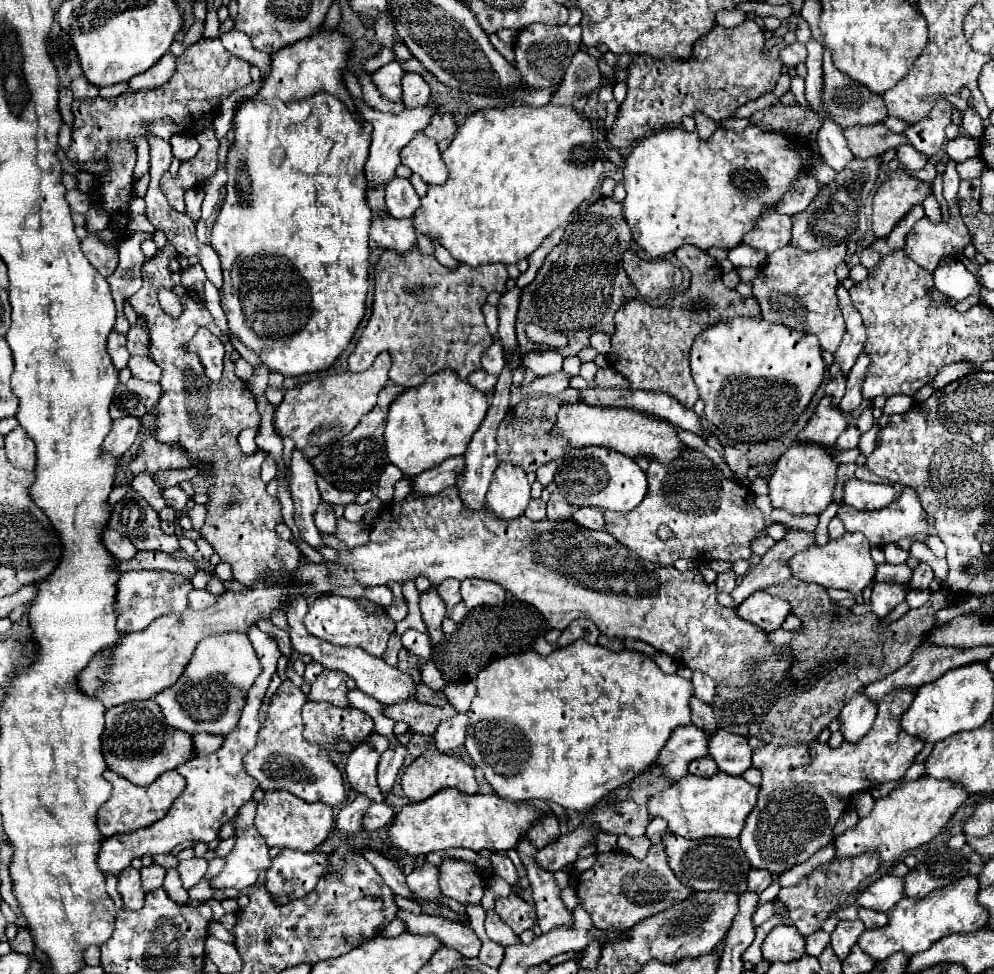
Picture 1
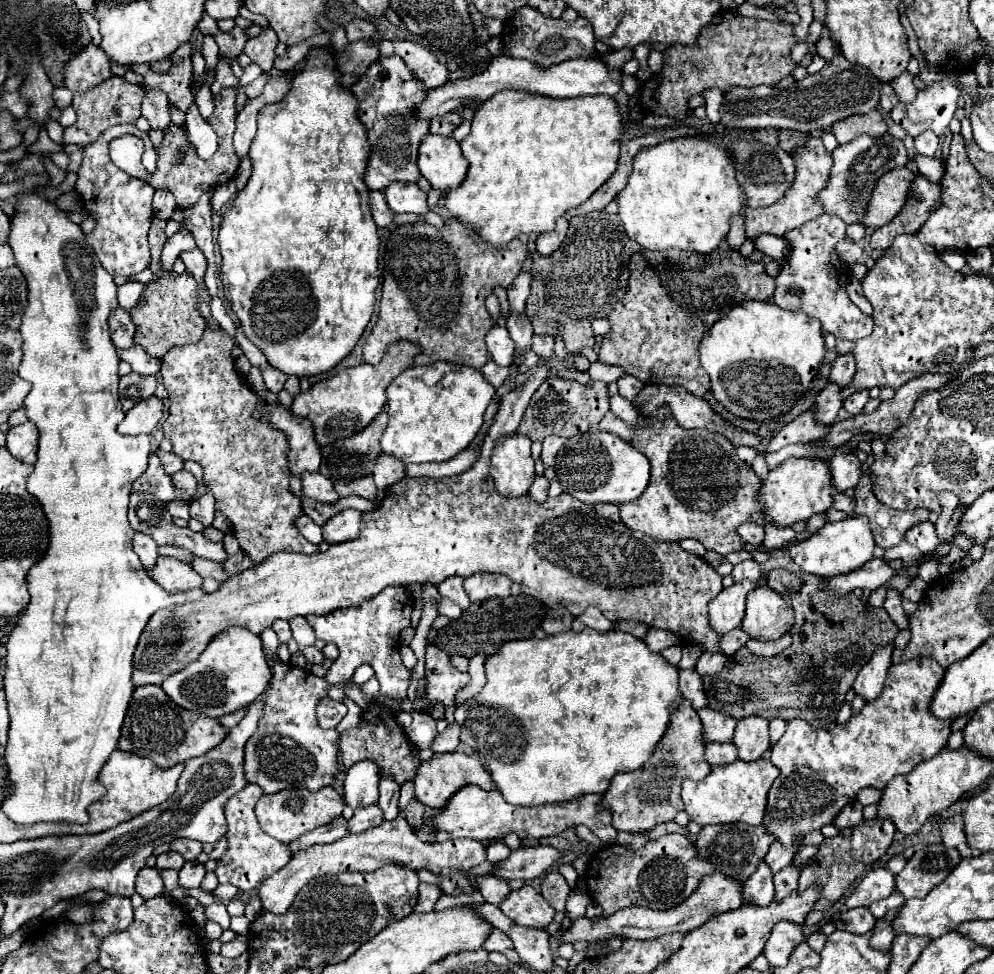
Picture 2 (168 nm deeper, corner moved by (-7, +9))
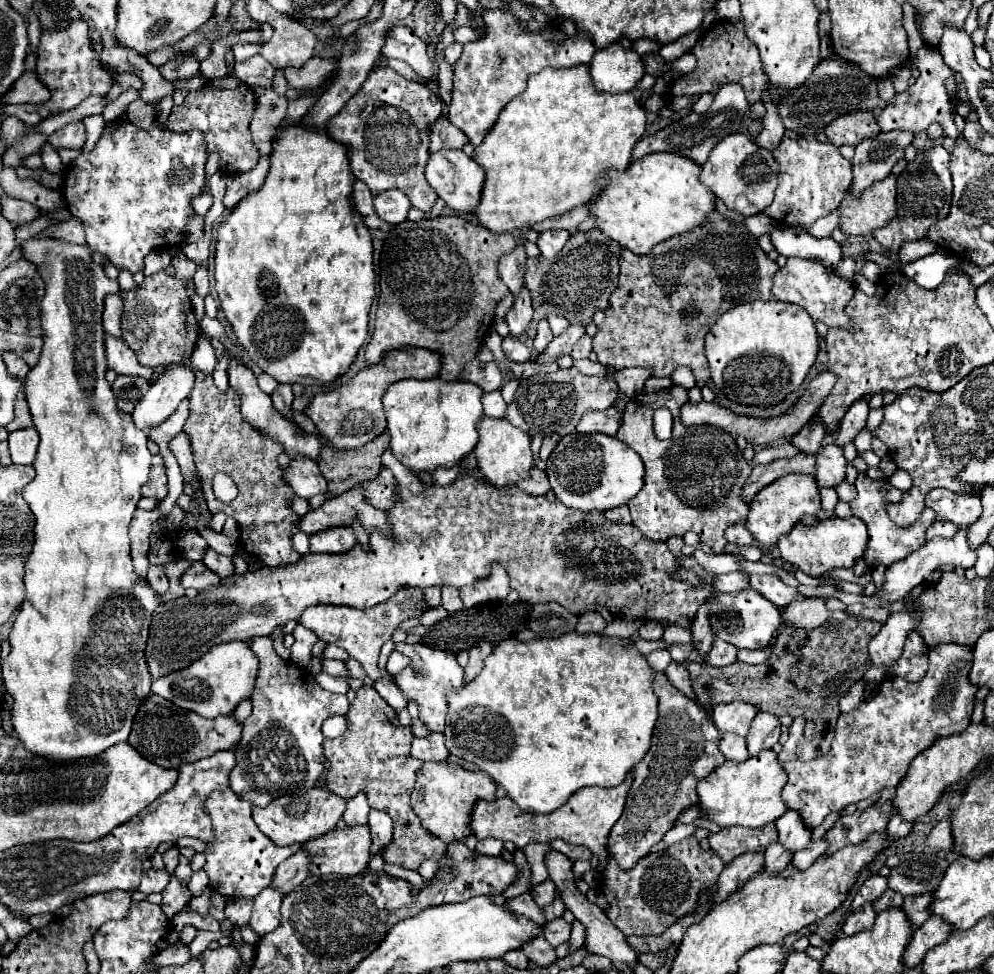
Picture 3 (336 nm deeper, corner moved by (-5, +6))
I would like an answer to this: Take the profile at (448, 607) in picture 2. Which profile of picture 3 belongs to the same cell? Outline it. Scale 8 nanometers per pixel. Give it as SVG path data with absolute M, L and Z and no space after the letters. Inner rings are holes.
M434 607L434 609L426 609L424 613L422 613L422 625L426 625L426 627L432 627L434 623L438 623L438 621L442 621L442 619L446 619L450 613L444 609L444 607Z

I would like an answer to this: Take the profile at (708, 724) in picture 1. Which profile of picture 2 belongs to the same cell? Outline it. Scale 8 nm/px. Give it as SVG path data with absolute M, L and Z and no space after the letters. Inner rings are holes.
M688 668L688 670L680 670L680 692L686 700L692 702L692 708L700 710L708 704L706 696L704 696L704 690L702 690L702 680L700 676L694 672L694 668Z

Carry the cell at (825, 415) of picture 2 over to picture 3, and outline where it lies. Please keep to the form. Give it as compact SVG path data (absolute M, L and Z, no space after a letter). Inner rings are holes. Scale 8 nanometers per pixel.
M812 419L812 425L802 427L802 431L798 431L792 437L792 443L806 453L816 453L822 447L822 439L826 437L826 425L822 423L822 419Z

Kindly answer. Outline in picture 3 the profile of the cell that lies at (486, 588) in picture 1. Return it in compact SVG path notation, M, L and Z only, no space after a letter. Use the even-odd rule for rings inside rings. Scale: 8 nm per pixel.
M494 565L490 577L478 579L476 583L460 589L460 597L464 601L464 607L474 607L484 601L506 599L508 593L510 593L510 583L508 583L508 575L502 569L502 565Z

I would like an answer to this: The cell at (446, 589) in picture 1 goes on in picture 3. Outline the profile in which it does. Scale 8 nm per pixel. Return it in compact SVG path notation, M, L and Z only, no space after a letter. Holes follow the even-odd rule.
M454 587L442 589L442 607L450 613L456 613L456 611L462 609L462 599L458 595L458 589L454 589Z

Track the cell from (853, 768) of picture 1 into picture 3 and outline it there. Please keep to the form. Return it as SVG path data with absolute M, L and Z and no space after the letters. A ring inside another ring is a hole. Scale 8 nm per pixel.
M954 643L946 645L936 645L928 651L928 671L922 681L910 683L902 677L888 677L878 685L878 691L872 699L862 701L854 711L850 713L840 713L838 723L836 723L836 737L832 741L832 749L808 763L798 759L798 741L804 731L804 717L798 717L790 725L788 741L782 745L782 751L778 753L778 761L782 763L784 771L788 773L788 783L782 789L782 799L788 809L798 811L802 817L802 823L814 831L830 813L842 811L850 803L858 803L860 799L868 799L876 793L880 793L886 787L896 787L900 779L906 775L910 761L928 749L932 743L936 743L940 737L948 737L954 733L964 731L970 725L970 715L974 709L974 693L978 687L974 687L968 681L968 671L970 671L970 661L972 661L972 649L970 647L960 647Z

